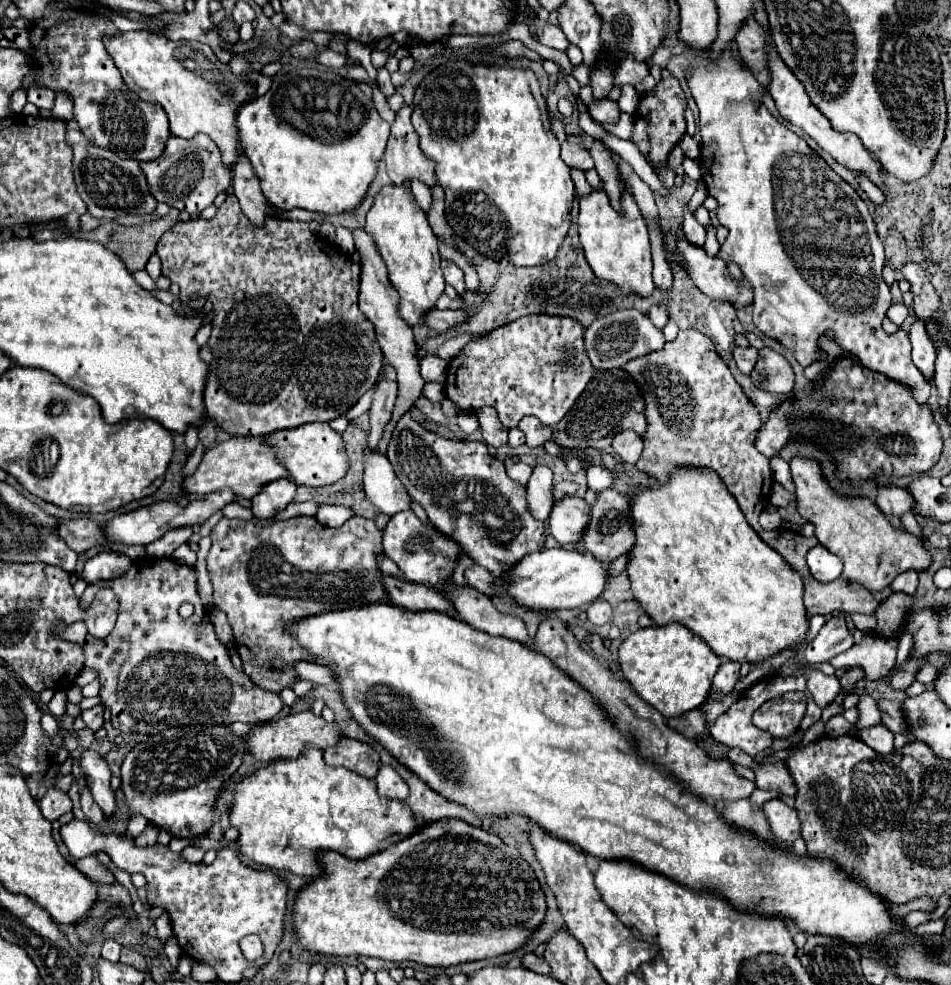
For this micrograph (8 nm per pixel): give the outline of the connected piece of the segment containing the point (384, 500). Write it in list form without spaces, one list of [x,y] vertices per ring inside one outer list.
[[[364,449],[364,489],[366,497],[380,509],[380,513],[396,515],[410,509],[410,495],[392,471],[388,457],[378,451]]]

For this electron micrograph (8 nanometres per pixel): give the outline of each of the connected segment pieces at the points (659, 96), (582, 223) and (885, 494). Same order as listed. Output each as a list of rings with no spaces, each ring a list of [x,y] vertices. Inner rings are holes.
[[[674,77],[662,79],[652,91],[642,95],[638,109],[634,113],[634,129],[632,129],[630,141],[640,149],[640,153],[646,157],[646,161],[650,163],[652,169],[666,167],[670,151],[682,139],[682,135],[686,133],[684,116],[686,106],[684,91],[678,83],[678,79],[674,79]]]
[[[594,191],[588,197],[580,199],[580,215],[578,215],[578,233],[580,243],[584,249],[584,257],[598,279],[616,283],[624,295],[636,293],[642,297],[652,295],[654,281],[652,281],[652,253],[650,253],[650,239],[648,239],[648,225],[636,207],[634,197],[624,191],[622,197],[624,215],[612,209],[606,193]]]
[[[880,485],[880,487],[878,487],[876,505],[884,511],[884,515],[886,515],[888,519],[890,519],[892,515],[894,515],[894,517],[900,517],[902,513],[912,511],[912,507],[914,507],[910,493],[908,493],[906,489],[894,487],[894,485]]]

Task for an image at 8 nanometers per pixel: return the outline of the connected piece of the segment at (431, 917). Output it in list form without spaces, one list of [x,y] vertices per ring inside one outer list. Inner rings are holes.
[[[460,819],[428,823],[414,835],[368,859],[354,861],[326,851],[320,855],[320,863],[326,873],[304,885],[294,905],[294,939],[320,955],[366,955],[450,967],[524,947],[546,915],[544,891],[518,849]]]

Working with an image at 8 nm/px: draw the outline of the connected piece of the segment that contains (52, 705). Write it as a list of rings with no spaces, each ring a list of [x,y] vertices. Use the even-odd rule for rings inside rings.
[[[56,691],[56,693],[54,693],[54,697],[52,697],[52,701],[48,703],[48,709],[50,709],[50,713],[52,713],[52,715],[60,717],[60,715],[64,715],[64,713],[66,713],[66,703],[68,703],[66,691]]]

